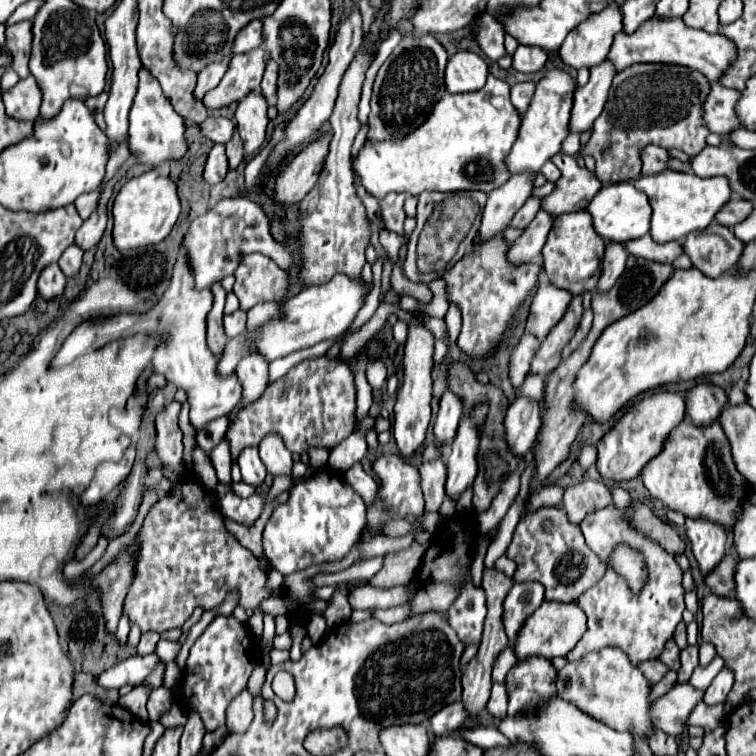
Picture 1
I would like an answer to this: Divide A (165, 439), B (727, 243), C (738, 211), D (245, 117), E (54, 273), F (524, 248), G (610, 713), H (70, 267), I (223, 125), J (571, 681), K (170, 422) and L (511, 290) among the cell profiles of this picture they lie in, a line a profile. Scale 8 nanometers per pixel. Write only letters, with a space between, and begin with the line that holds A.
A K
B
C
D
E
F
G J
H
I
L

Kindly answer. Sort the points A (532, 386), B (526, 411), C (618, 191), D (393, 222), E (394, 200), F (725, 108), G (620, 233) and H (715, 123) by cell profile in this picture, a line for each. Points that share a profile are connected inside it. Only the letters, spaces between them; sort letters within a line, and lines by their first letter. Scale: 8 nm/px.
A
B
C G
D E
F H

